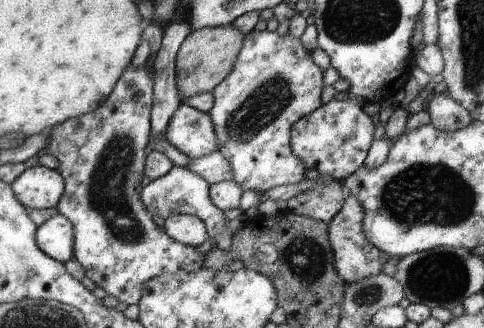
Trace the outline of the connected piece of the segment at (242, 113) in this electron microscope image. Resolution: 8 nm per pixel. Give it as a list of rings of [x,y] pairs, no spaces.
[[[249,31],[245,33],[244,47],[236,59],[232,74],[212,90],[214,103],[208,114],[216,124],[220,138],[220,151],[232,164],[233,180],[242,188],[265,192],[273,187],[299,184],[305,180],[308,165],[292,149],[292,127],[297,120],[309,116],[323,104],[323,76],[325,72],[313,62],[311,52],[301,44],[300,38],[287,33],[279,36],[277,31]]]

